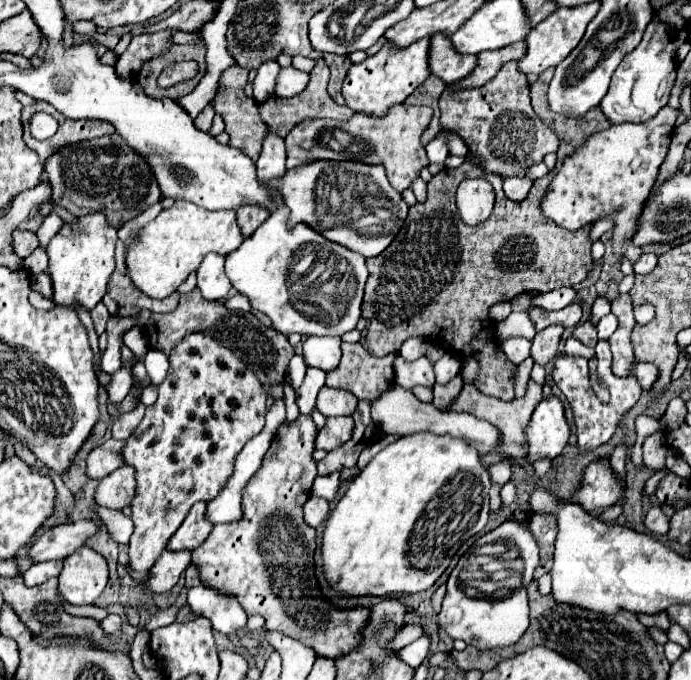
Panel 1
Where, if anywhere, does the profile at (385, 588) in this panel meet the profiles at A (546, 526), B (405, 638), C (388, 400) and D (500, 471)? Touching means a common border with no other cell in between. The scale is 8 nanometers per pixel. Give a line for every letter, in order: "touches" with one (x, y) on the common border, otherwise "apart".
A: apart
B: apart
C: touches (449, 435)
D: touches (489, 473)

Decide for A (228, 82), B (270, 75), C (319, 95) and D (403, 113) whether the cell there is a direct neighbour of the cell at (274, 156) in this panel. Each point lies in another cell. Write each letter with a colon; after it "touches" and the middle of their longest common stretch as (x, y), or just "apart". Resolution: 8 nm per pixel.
A: touches (261, 146)
B: apart
C: touches (276, 133)
D: touches (286, 154)

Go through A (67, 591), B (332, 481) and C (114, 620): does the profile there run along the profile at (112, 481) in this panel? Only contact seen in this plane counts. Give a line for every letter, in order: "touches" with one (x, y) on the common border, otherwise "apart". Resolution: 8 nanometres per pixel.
A: apart
B: apart
C: apart

